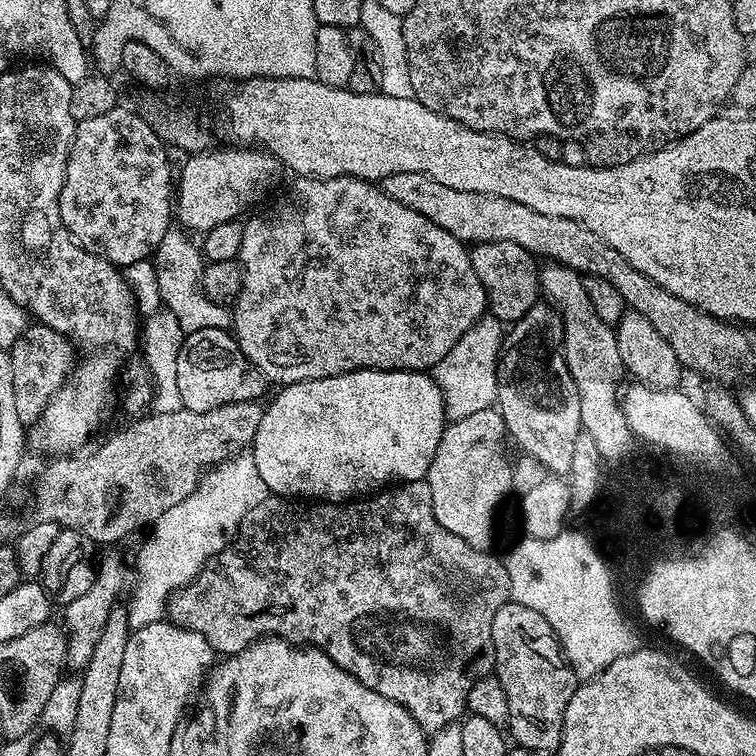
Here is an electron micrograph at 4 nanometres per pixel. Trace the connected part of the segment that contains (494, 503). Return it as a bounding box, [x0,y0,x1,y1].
[426,407,513,552]

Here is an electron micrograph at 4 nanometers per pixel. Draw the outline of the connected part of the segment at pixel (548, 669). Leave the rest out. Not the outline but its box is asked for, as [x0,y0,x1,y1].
[492,602,578,754]

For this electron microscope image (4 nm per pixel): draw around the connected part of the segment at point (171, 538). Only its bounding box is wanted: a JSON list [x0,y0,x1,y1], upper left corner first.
[126,452,269,629]

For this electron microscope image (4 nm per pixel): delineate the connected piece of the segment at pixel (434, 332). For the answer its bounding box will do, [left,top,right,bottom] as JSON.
[231,176,488,385]

